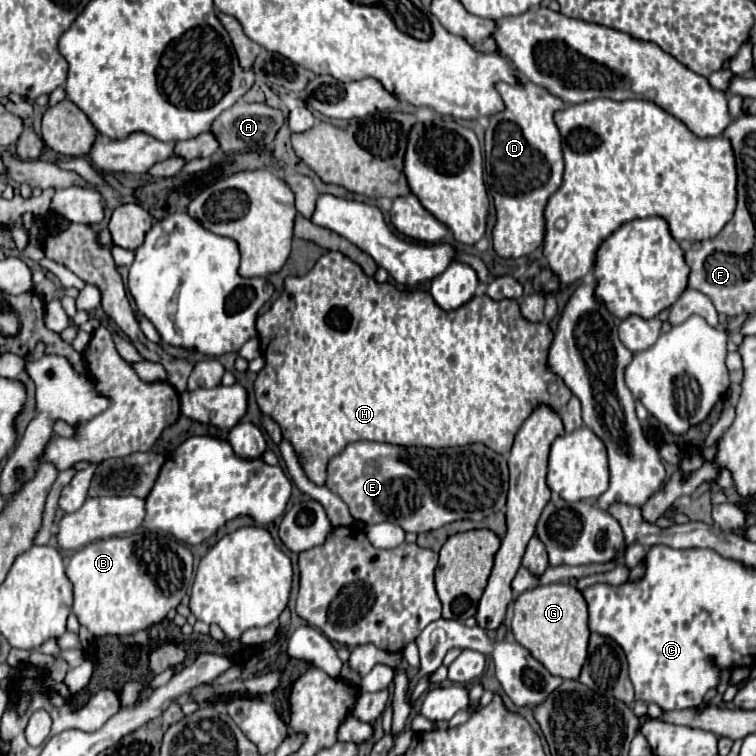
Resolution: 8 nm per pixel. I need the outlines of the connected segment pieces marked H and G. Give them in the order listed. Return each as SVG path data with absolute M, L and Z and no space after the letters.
M329 251L325 253L315 267L303 275L303 277L291 277L285 281L285 291L283 295L271 305L269 311L265 311L257 319L257 329L259 329L259 341L261 341L261 351L267 359L265 369L257 375L255 381L255 397L259 403L259 409L263 415L273 417L279 427L283 437L291 441L295 447L295 453L303 465L307 477L323 485L327 478L327 461L341 453L349 443L369 439L369 441L379 441L379 443L391 443L391 445L401 445L401 447L431 447L431 449L441 449L441 447L459 447L459 445L471 445L471 443L483 443L497 453L509 455L515 433L523 425L523 421L539 407L547 405L555 413L559 413L567 401L571 399L571 391L565 387L565 383L553 375L547 365L547 349L553 341L553 333L547 323L531 323L519 313L519 305L513 299L503 299L503 301L491 301L487 295L477 295L457 311L443 311L427 291L397 291L395 285L391 283L377 283L373 277L367 277L357 263L353 263L349 257L343 253Z
M551 583L537 585L520 594L513 603L513 618L510 626L515 641L521 643L529 653L545 665L551 675L575 681L581 667L587 661L587 603L573 585Z

